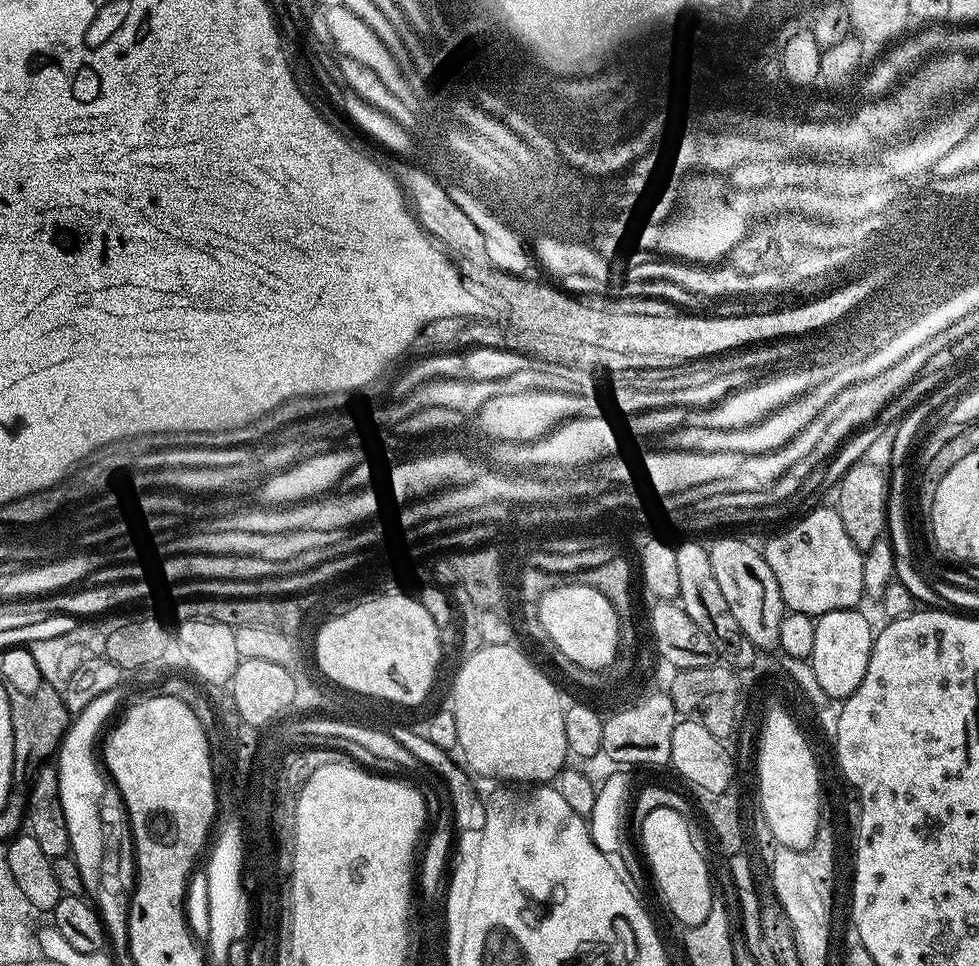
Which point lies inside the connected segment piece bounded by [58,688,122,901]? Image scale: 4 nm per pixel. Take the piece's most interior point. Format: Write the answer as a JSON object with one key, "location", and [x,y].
{"location":[82,787]}

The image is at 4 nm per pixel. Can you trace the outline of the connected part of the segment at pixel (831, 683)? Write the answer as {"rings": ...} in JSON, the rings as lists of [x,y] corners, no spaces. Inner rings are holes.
{"rings":[[[834,610],[816,620],[810,663],[818,678],[818,686],[822,686],[829,701],[843,702],[847,696],[854,694],[854,690],[858,690],[870,662],[873,639],[874,627],[860,610]]]}

